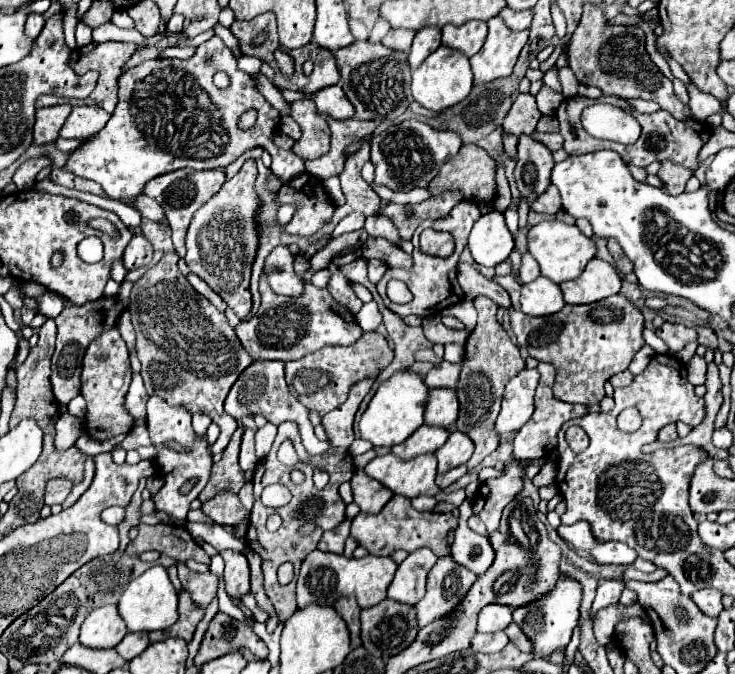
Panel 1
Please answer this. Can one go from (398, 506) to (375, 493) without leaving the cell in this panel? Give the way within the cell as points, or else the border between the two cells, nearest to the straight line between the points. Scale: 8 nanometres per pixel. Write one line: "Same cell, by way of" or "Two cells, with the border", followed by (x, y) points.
Two cells, with the border (361, 511), (370, 514), (377, 514), (393, 498), (393, 495)

